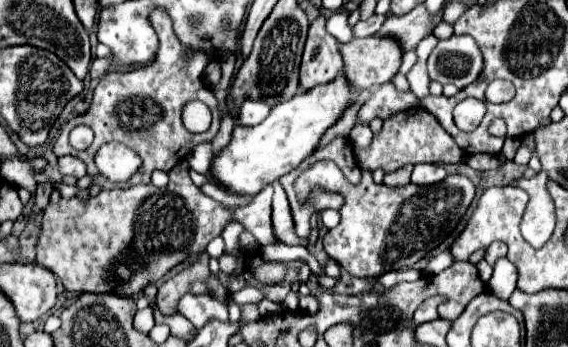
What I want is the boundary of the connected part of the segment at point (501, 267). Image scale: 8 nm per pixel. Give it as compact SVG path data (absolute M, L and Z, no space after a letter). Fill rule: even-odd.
M500 257L494 263L494 273L488 281L488 289L490 289L490 293L494 293L500 299L508 299L512 295L512 291L516 289L516 281L518 281L516 265L510 263L506 257Z

